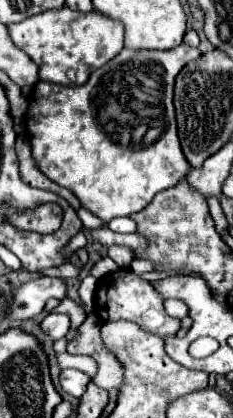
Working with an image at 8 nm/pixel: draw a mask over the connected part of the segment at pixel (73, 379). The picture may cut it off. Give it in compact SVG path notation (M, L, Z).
M67 368L61 372L61 386L67 394L75 396L75 398L81 398L83 392L87 390L87 384L91 382L91 378L81 372L81 370L75 370L75 368Z

